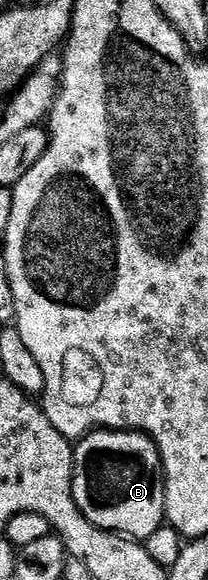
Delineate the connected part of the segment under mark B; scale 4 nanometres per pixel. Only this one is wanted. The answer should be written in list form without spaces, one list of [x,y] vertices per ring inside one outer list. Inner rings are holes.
[[[96,429],[78,438],[74,451],[73,499],[89,523],[140,543],[164,528],[163,464],[151,437],[134,429]]]

